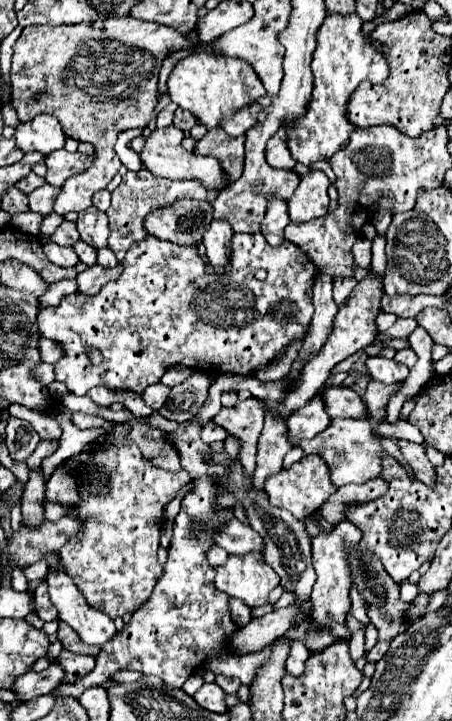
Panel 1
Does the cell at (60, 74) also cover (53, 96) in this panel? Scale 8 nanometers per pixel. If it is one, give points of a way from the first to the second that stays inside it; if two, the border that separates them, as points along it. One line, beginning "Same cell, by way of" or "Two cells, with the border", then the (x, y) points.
Same cell, by way of (56, 85)

